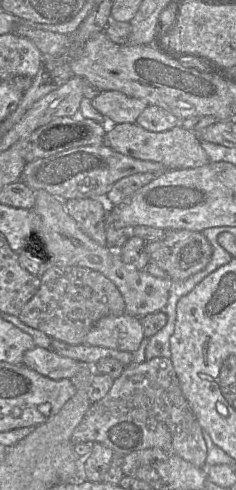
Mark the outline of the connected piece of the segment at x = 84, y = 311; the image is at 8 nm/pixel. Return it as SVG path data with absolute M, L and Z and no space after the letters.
M45 262L40 278L37 293L23 307L18 318L52 339L71 345L84 344L87 334L100 319L126 313L122 294L98 271L81 266L47 266Z

